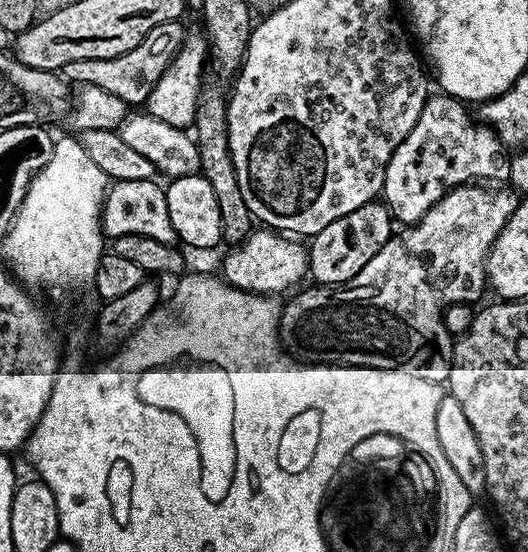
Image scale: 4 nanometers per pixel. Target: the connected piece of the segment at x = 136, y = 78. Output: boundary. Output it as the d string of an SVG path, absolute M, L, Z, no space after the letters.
M176 20L153 28L153 32L149 32L149 36L145 36L145 40L137 44L137 48L121 56L101 60L73 60L73 64L63 66L62 77L71 84L93 84L97 88L105 88L105 92L113 92L113 96L128 104L146 103L147 97L175 59L175 53L183 46L185 37L183 24L182 21Z

